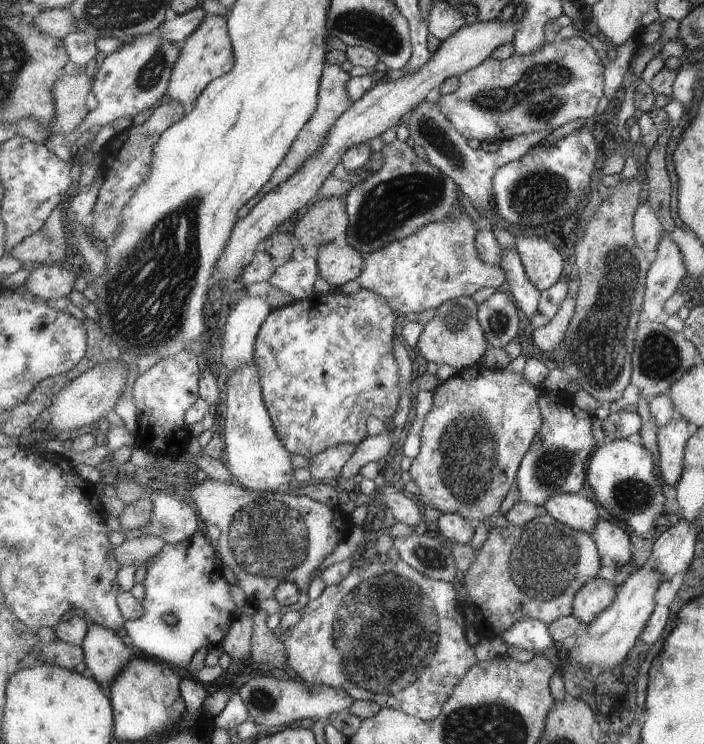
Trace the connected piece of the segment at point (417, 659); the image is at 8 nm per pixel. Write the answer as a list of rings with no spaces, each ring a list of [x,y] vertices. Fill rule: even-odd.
[[[405,559],[398,561],[388,560],[383,563],[380,561],[366,561],[354,566],[349,576],[336,585],[316,590],[303,604],[301,608],[302,617],[294,626],[286,630],[277,630],[281,640],[288,650],[288,666],[305,682],[311,685],[330,685],[337,689],[345,689],[355,700],[379,702],[382,707],[391,707],[404,710],[413,716],[424,721],[435,720],[442,714],[443,707],[453,694],[455,687],[467,674],[467,671],[477,663],[476,647],[467,642],[465,631],[469,627],[465,622],[463,614],[463,604],[457,600],[457,585],[434,579],[413,568]]]

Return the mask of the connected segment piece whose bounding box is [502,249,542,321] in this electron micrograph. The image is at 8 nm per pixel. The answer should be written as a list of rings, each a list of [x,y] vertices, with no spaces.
[[[504,249],[502,260],[502,269],[506,272],[506,280],[508,282],[508,289],[513,296],[515,304],[522,312],[531,319],[538,313],[542,292],[531,282],[529,275],[526,273],[525,265],[523,264],[521,255],[517,250]]]

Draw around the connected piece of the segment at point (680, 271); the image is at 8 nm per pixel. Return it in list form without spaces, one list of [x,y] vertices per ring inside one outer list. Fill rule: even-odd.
[[[665,234],[655,254],[657,260],[653,262],[647,280],[645,308],[663,309],[667,300],[678,292],[681,282],[688,275],[688,268],[679,245]]]

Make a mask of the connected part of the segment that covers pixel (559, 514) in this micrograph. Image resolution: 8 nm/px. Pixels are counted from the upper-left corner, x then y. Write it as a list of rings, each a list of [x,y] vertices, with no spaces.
[[[571,493],[554,494],[544,504],[544,508],[556,521],[591,535],[595,532],[601,516],[595,502]]]

